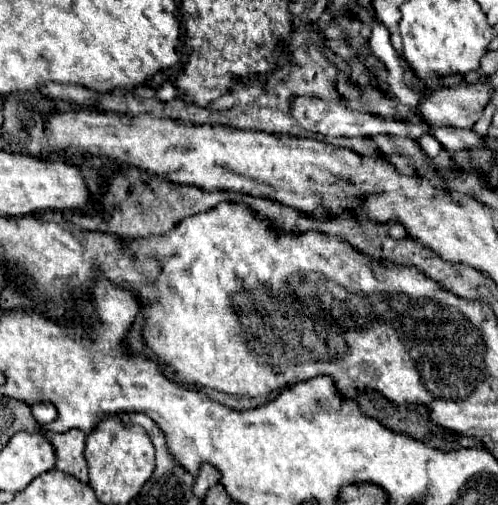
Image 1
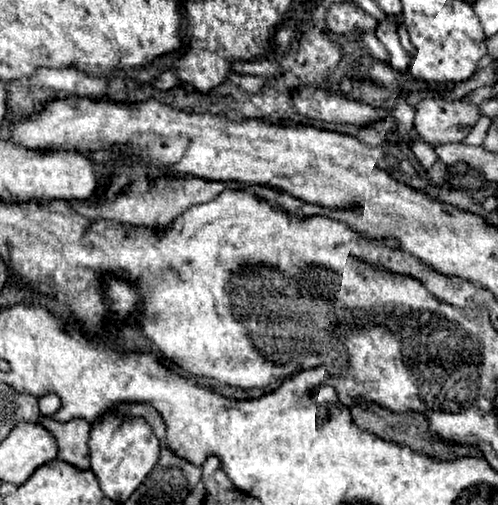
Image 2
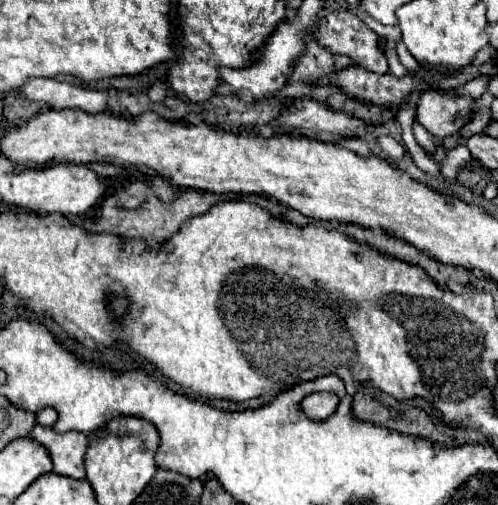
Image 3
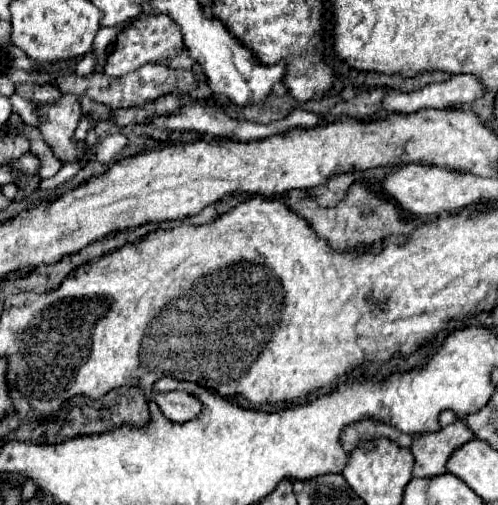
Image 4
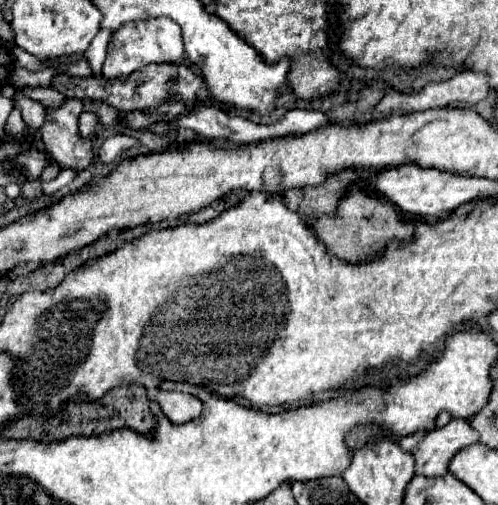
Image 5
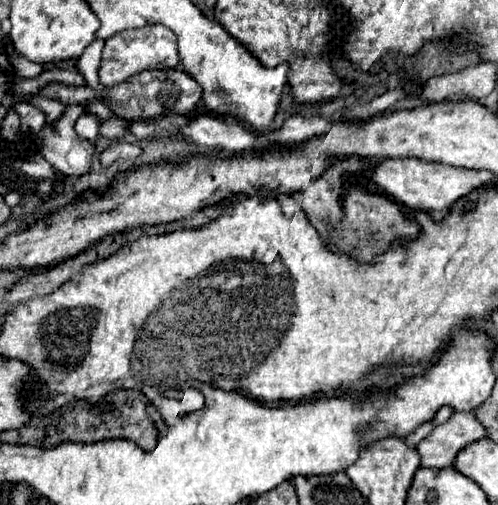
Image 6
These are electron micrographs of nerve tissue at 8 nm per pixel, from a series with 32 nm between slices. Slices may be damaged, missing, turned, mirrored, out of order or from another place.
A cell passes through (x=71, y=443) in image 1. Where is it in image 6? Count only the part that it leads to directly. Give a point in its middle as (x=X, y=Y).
(x=441, y=448)

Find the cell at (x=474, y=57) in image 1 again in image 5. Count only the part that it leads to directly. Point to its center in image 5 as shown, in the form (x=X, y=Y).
(x=51, y=19)

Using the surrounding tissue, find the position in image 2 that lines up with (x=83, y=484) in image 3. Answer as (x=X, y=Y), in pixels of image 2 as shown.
(x=86, y=472)

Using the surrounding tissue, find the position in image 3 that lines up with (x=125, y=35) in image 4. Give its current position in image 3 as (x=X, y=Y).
(x=372, y=35)

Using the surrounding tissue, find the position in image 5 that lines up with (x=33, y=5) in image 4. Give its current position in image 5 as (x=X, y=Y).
(x=33, y=5)

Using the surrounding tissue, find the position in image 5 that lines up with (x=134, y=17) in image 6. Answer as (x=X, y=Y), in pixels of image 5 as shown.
(x=138, y=10)

